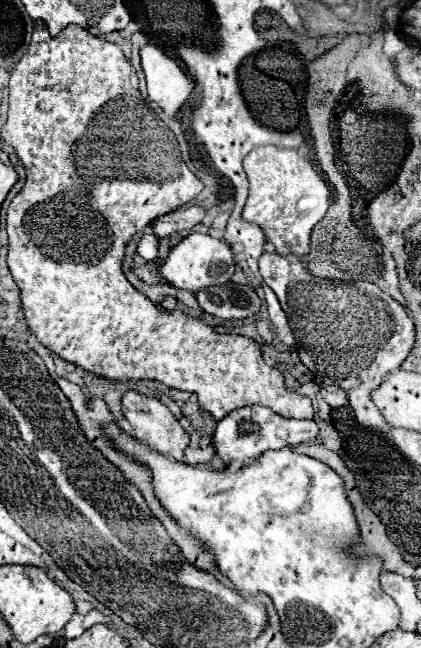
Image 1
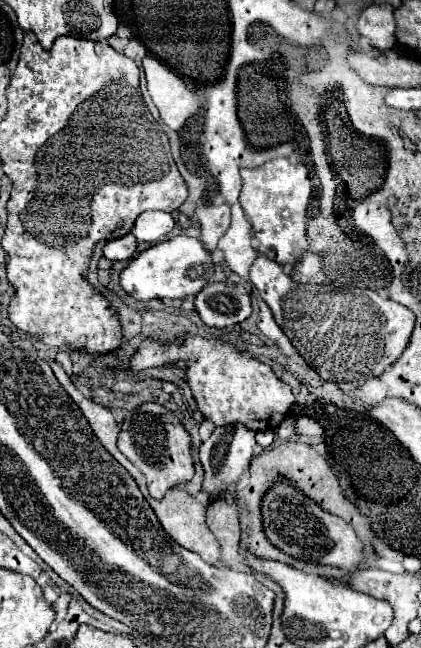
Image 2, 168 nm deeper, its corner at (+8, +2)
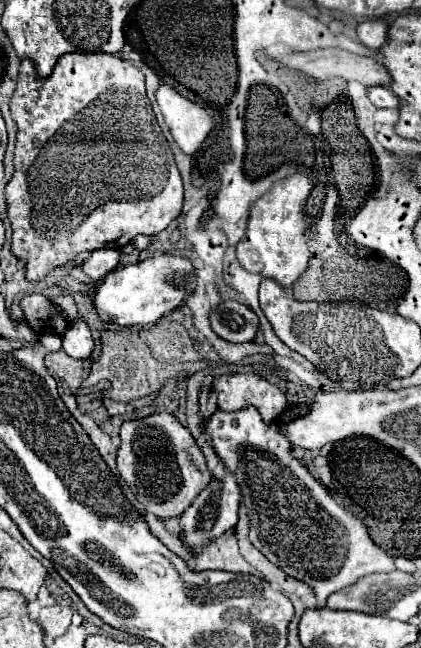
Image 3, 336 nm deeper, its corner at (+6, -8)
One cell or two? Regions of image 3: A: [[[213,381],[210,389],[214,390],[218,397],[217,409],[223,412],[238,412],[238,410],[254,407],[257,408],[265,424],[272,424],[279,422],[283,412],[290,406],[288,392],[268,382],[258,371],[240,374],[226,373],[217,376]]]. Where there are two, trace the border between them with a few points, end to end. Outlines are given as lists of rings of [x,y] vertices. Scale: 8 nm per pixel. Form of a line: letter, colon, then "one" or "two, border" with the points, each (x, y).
A: one

